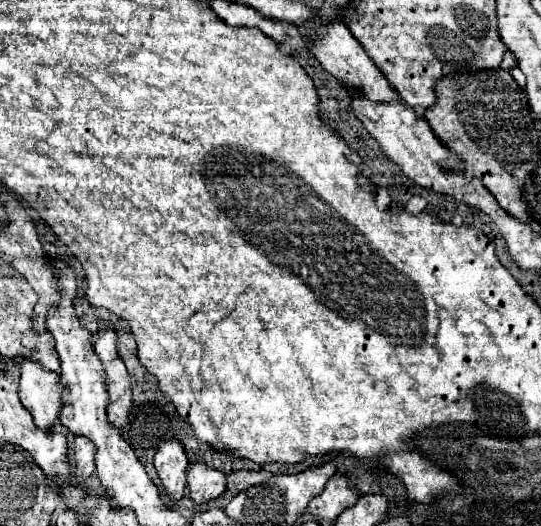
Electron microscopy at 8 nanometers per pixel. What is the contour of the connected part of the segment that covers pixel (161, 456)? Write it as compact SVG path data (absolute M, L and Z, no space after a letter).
M178 440L162 442L154 454L154 466L172 502L182 500L186 492L186 468L188 468L188 458L182 442Z

